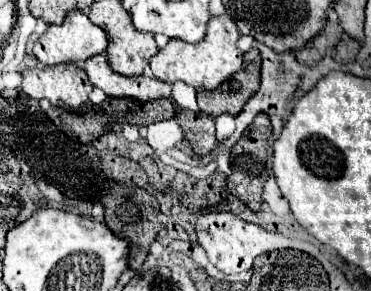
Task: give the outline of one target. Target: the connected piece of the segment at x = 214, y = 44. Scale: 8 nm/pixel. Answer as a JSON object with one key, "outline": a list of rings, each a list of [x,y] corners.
{"outline":[[[212,16],[208,22],[208,34],[200,44],[186,44],[186,42],[170,40],[168,46],[162,48],[150,60],[150,70],[154,78],[168,82],[168,84],[174,84],[180,80],[194,88],[216,90],[224,80],[228,80],[242,66],[242,54],[236,48],[238,38],[240,38],[238,28],[230,16],[218,16],[218,18]]]}

